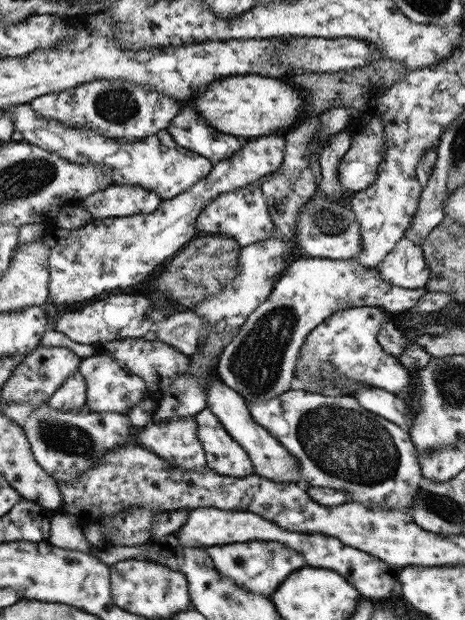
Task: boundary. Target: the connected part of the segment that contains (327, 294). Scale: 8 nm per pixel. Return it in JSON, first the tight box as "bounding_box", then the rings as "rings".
{"bounding_box":[217,258,429,404],"rings":[[[299,258],[290,260],[287,268],[280,275],[275,283],[273,292],[255,311],[247,318],[247,321],[240,327],[239,333],[219,353],[217,358],[217,369],[220,380],[227,386],[239,392],[246,404],[261,403],[284,391],[291,390],[291,381],[295,379],[294,374],[300,347],[305,343],[305,338],[320,323],[333,315],[336,311],[348,307],[378,307],[382,308],[390,316],[395,313],[411,310],[417,305],[419,298],[429,290],[404,289],[387,284],[380,275],[371,268],[366,268],[357,262],[356,258],[351,259],[321,259],[321,258]]]}

